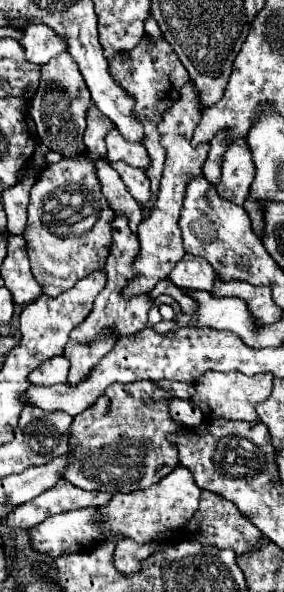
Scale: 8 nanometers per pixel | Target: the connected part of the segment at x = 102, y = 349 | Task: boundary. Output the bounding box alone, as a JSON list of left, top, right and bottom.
[66,339,114,385]

